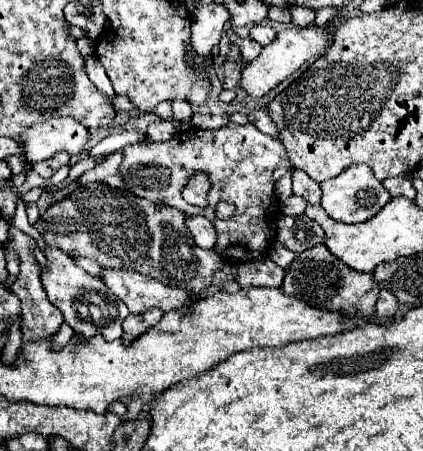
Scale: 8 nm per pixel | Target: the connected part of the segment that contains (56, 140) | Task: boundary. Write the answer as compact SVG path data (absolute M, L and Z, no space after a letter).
M50 118L42 124L30 126L16 142L26 148L30 162L48 160L58 152L66 152L72 158L78 158L84 152L90 132L86 126L78 124L72 118Z

